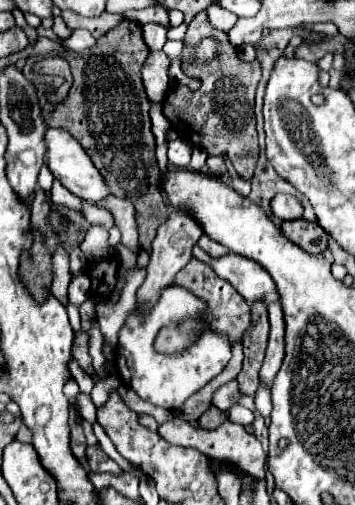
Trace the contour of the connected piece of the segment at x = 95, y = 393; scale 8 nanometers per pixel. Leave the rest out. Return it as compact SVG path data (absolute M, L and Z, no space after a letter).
M109 376L109 378L105 378L105 380L99 380L99 386L93 386L93 390L91 390L91 398L93 398L93 404L99 408L99 406L103 406L105 402L107 402L107 398L109 398L109 390L111 388L119 388L119 380L115 378L115 376Z

